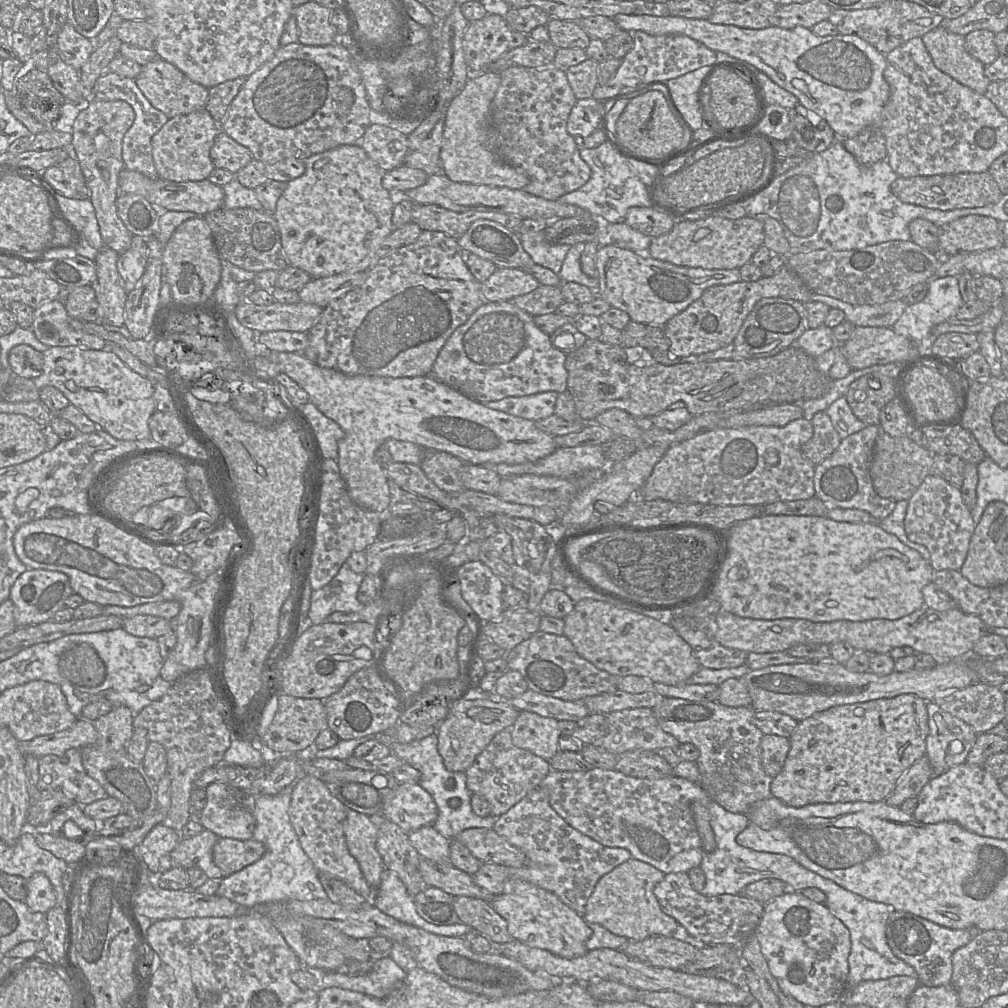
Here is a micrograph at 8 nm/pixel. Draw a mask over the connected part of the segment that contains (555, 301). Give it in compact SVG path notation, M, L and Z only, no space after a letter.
M539 285L534 291L510 300L532 316L555 312L564 302L560 286Z

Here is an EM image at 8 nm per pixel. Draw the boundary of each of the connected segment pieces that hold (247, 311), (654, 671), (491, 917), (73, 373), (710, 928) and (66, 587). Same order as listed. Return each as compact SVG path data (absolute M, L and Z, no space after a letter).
M241 301L235 308L237 320L255 333L277 330L308 332L322 312L323 308L302 301L296 304L273 302L270 305Z
M582 599L575 603L572 612L564 618L564 635L582 658L619 678L636 675L648 677L654 683L683 686L702 667L690 646L667 620L619 608L613 601Z
M456 896L453 901L460 922L487 937L492 945L507 943L512 939L506 921L488 902L467 896Z
M77 346L49 347L43 353L43 372L35 379L22 378L13 373L14 385L20 389L53 386L60 390L71 404L80 409L99 430L104 430L116 439L143 440L151 437L149 420L156 411L153 383L131 370L115 353L108 350L82 349Z
M685 872L665 874L663 880L654 887L654 894L662 911L672 917L684 931L705 946L726 944L742 947L742 944L755 932L764 912L764 904L743 894L721 894L706 896L697 892Z
M27 569L10 589L10 599L14 605L14 620L17 627L39 624L51 620L54 614L65 608L66 599L74 593L69 578L57 571Z

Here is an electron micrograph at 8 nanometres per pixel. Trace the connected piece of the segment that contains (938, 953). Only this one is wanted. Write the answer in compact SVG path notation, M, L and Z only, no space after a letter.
M892 911L886 922L886 938L893 954L912 966L920 984L928 987L938 987L951 984L952 956L954 952L971 941L968 929L949 929L915 914L905 911Z

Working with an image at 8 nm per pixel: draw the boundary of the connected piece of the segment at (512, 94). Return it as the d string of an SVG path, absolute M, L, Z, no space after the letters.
M553 65L513 66L500 73L500 84L490 108L491 148L500 160L529 176L530 182L523 188L527 193L547 200L558 200L589 180L591 169L581 158L574 137L567 131L568 117L576 101L566 73Z

